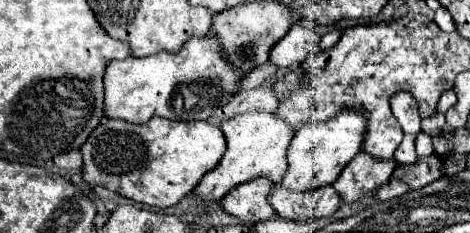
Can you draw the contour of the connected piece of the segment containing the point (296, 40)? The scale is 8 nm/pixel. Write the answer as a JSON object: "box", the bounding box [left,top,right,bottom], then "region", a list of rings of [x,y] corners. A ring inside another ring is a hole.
{"box":[269,24,321,68],"region":[[[295,24],[285,34],[285,38],[275,44],[269,60],[273,64],[277,64],[279,68],[301,64],[311,54],[315,54],[319,50],[319,40],[321,40],[321,36],[315,34],[311,28],[301,26],[301,24]]]}

